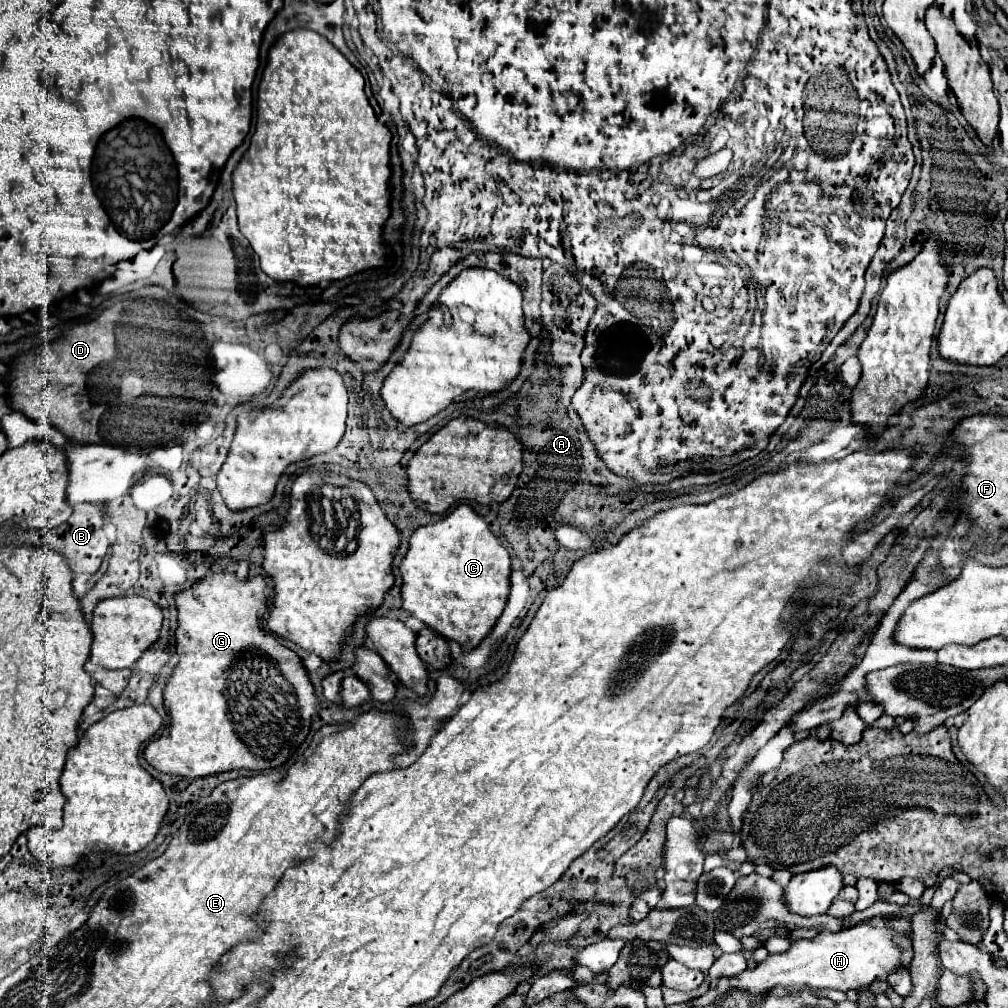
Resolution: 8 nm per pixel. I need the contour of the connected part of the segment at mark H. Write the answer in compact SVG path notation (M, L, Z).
M871 917L863 923L857 923L855 927L849 929L841 929L839 933L831 933L831 931L821 931L817 933L815 939L811 941L797 941L789 947L789 951L779 953L779 955L769 955L763 963L759 963L753 971L743 971L739 973L731 985L735 989L743 989L749 991L753 995L753 999L759 999L763 993L767 993L769 989L781 985L781 987L793 987L799 989L803 985L811 985L811 987L831 987L831 989L841 989L841 991L849 991L849 989L863 989L867 985L871 985L873 981L885 981L893 971L897 971L899 967L903 967L901 963L901 955L903 949L899 943L893 941L893 937L907 937L911 933L911 919L907 917Z

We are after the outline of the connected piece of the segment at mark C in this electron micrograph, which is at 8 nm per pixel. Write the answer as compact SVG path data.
M459 505L451 515L437 523L429 523L417 527L409 539L409 551L403 557L401 565L401 599L403 609L435 627L447 639L459 641L467 649L479 647L479 643L491 633L495 621L501 617L507 595L509 595L509 573L511 573L511 557L509 551L501 545L501 541L491 533L489 525L481 515L477 515L469 505Z

